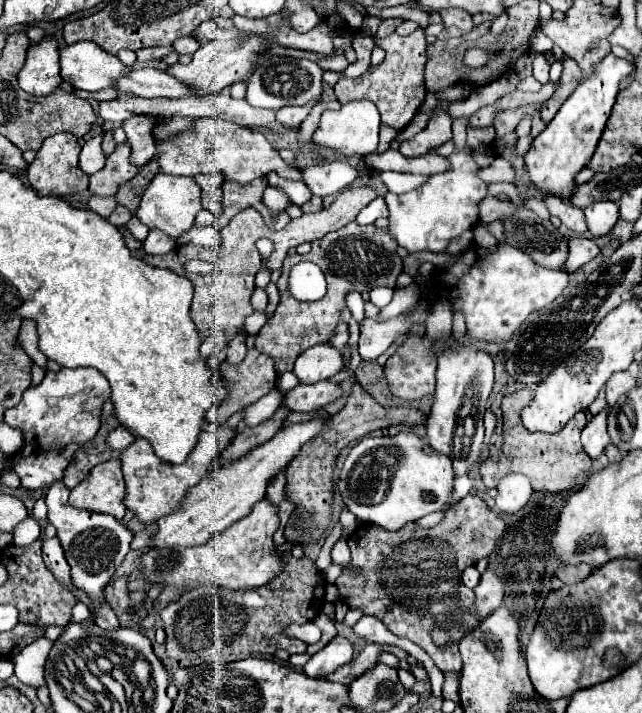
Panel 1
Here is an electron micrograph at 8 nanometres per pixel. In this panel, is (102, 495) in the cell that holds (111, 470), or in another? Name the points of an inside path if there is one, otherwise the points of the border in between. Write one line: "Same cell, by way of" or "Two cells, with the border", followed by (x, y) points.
Same cell, by way of (105, 483)

